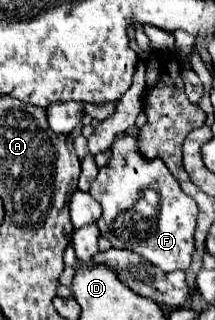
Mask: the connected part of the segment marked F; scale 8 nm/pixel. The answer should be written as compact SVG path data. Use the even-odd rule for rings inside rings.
M116 135L112 147L112 157L108 165L98 171L96 181L90 187L90 195L102 205L102 217L98 219L98 229L116 249L132 249L144 259L160 267L164 273L186 271L194 253L194 233L198 207L192 197L188 197L176 177L168 171L162 159L146 159L134 135ZM146 189L158 193L158 205L150 205L144 199Z

